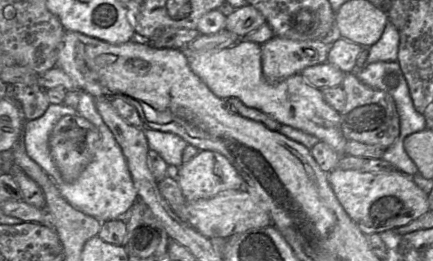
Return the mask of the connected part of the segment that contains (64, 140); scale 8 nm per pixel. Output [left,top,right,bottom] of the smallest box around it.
[49,115,100,182]

